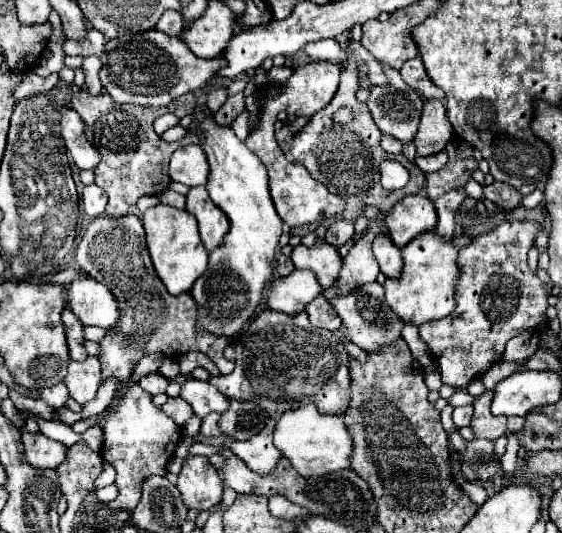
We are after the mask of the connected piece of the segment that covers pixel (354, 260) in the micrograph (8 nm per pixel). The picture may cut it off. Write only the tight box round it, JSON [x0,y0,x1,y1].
[323,217,387,297]

